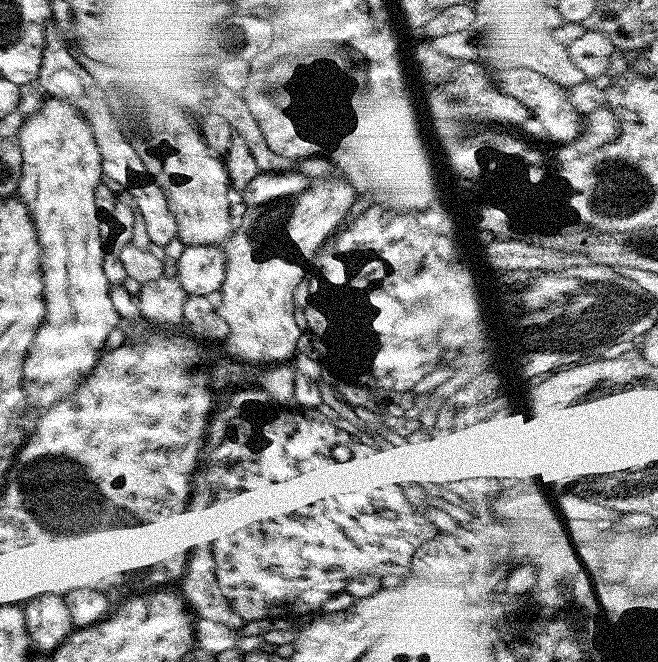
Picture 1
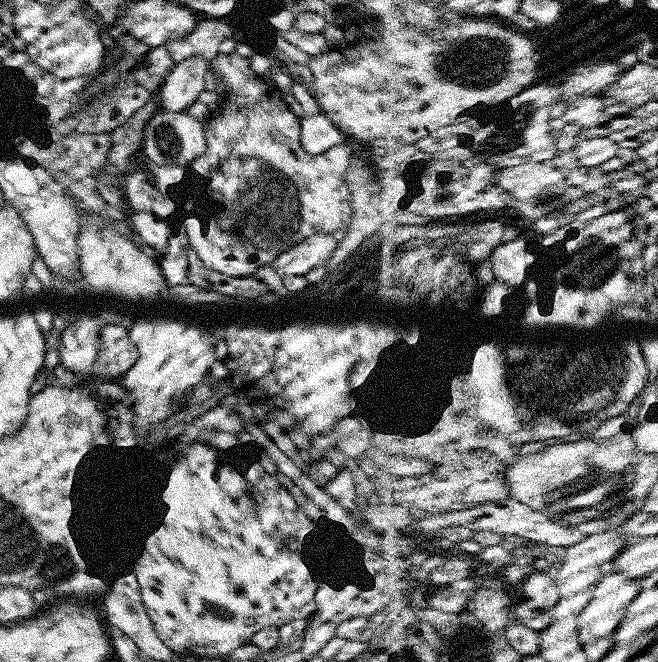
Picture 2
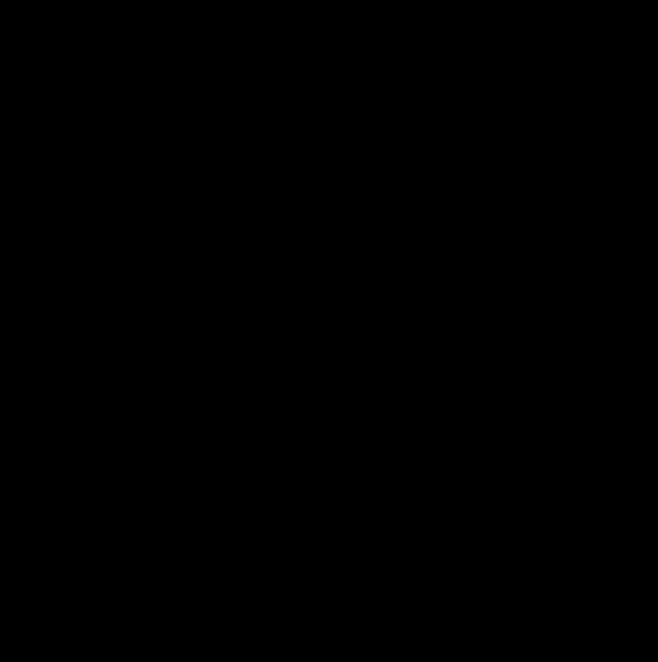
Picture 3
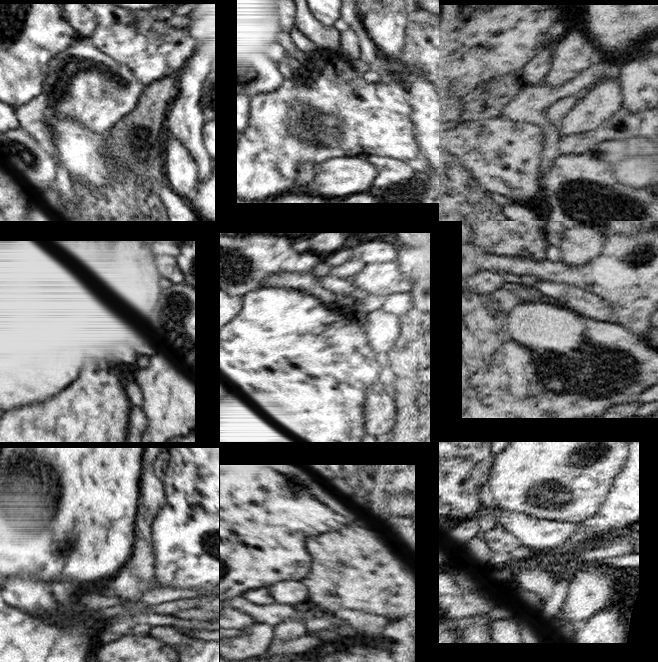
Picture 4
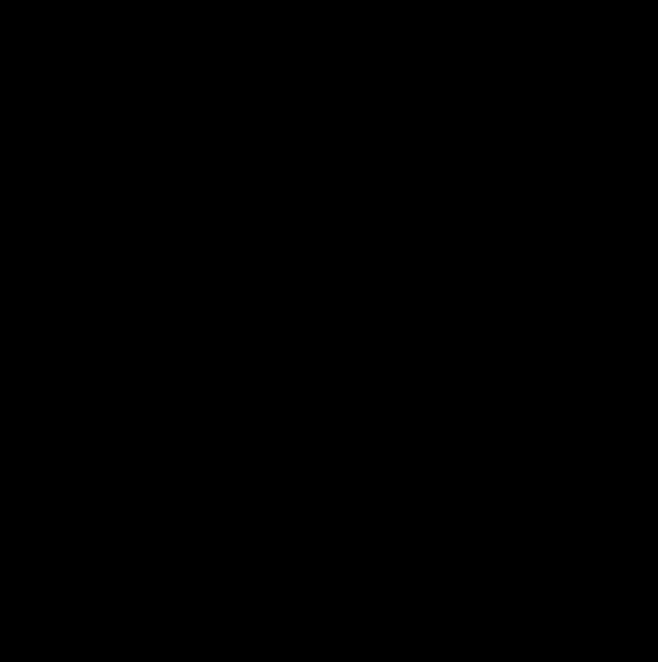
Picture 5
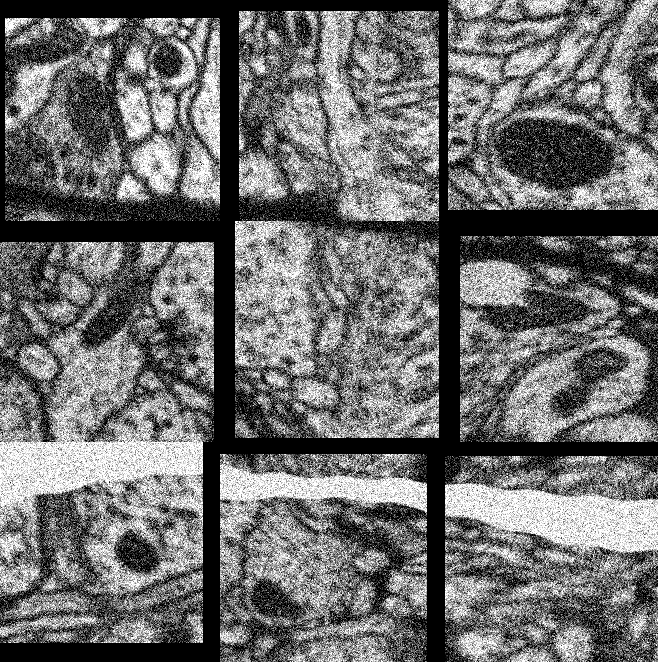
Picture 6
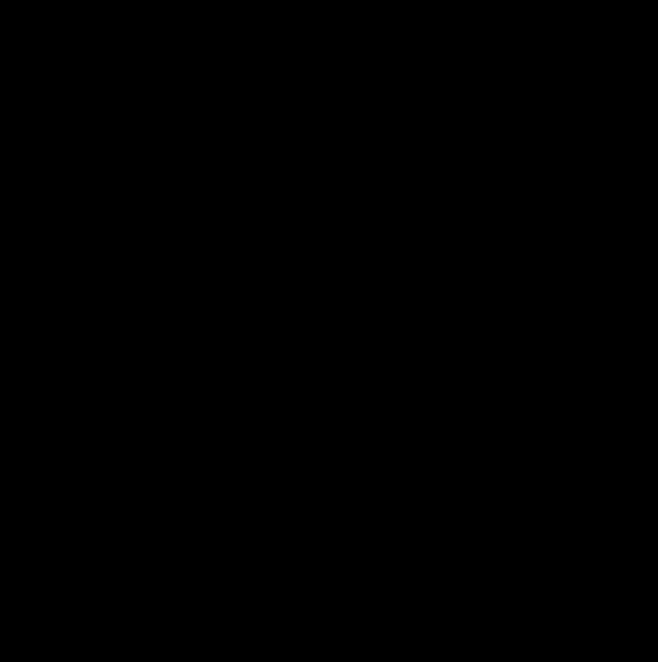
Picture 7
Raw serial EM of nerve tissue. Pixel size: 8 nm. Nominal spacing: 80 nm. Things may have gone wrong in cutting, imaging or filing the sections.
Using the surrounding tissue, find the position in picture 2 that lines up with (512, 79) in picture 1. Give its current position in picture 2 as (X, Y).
(503, 174)

